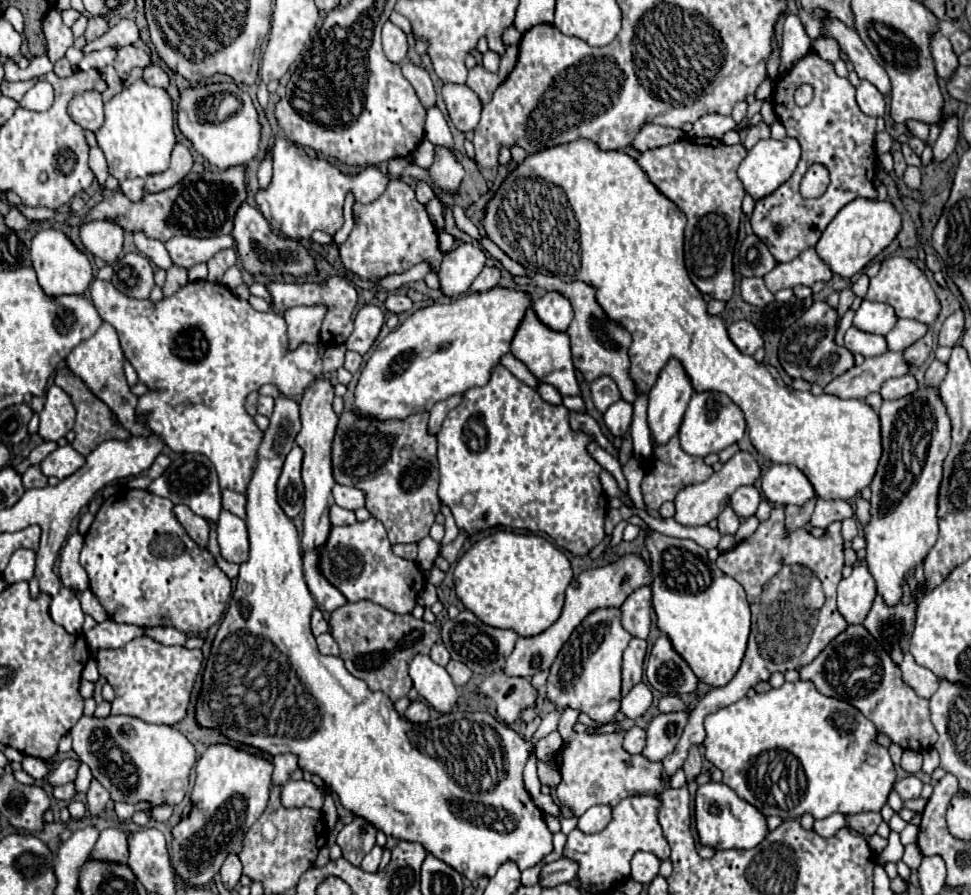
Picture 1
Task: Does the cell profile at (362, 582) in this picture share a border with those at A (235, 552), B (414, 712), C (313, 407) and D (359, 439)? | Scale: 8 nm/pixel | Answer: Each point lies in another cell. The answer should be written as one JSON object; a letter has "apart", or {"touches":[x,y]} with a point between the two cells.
{"A":"apart","B":"apart","C":{"touches":[324,575]},"D":{"touches":[383,527]}}

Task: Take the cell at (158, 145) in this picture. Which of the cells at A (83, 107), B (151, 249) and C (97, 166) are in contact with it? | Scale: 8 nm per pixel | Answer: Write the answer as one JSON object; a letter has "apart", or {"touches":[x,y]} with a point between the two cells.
{"A":{"touches":[104,117]},"B":"apart","C":{"touches":[105,158]}}

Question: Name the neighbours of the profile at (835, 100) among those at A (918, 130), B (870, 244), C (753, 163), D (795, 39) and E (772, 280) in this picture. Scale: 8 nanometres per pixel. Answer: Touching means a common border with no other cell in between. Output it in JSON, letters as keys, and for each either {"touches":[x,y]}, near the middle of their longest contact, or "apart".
{"A":"apart","B":{"touches":[838,211]},"C":{"touches":[793,170]},"D":{"touches":[795,63]},"E":{"touches":[796,255]}}

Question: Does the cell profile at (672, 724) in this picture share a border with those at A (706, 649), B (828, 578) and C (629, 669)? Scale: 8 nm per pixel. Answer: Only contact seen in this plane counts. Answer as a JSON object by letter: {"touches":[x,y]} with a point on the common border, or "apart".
{"A":"apart","B":{"touches":[677,742]},"C":"apart"}

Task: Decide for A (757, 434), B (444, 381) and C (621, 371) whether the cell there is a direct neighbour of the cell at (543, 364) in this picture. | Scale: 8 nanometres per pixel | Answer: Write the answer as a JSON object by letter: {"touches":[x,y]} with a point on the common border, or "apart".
{"A":"apart","B":{"touches":[517,328]},"C":{"touches":[570,350]}}

